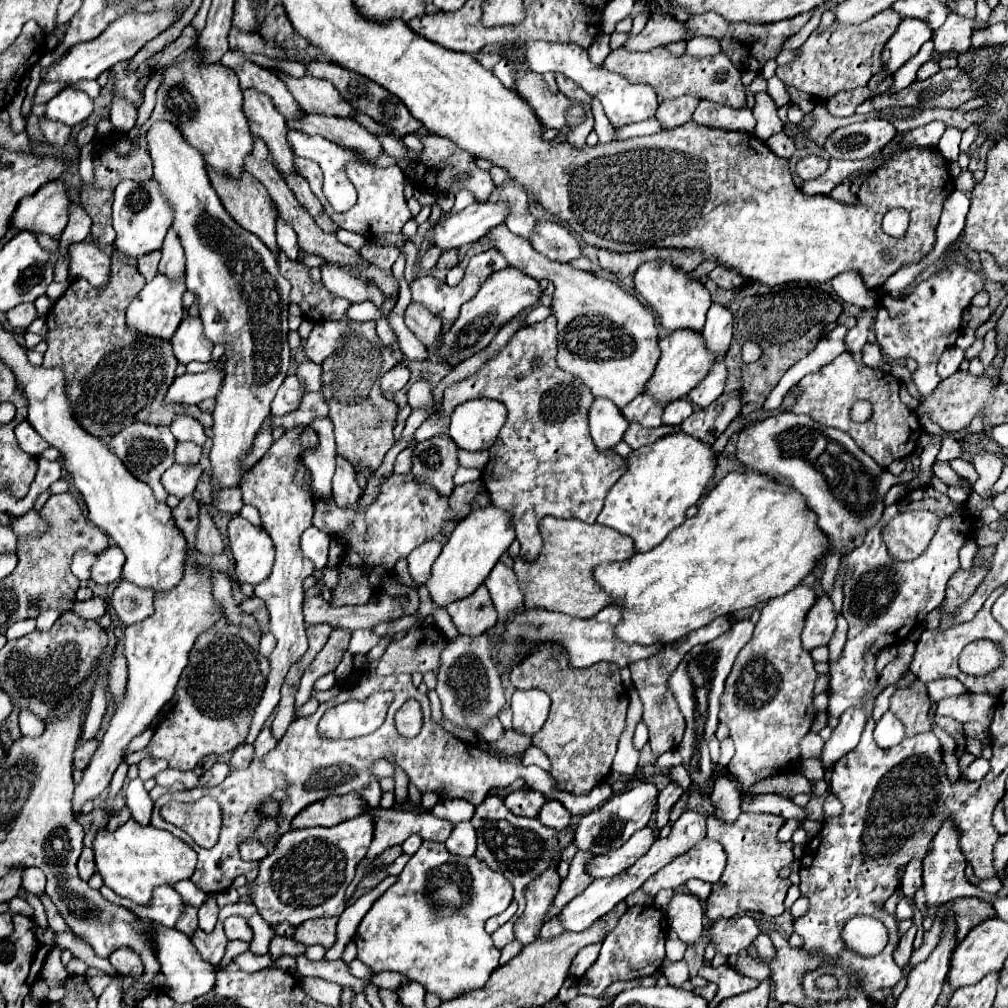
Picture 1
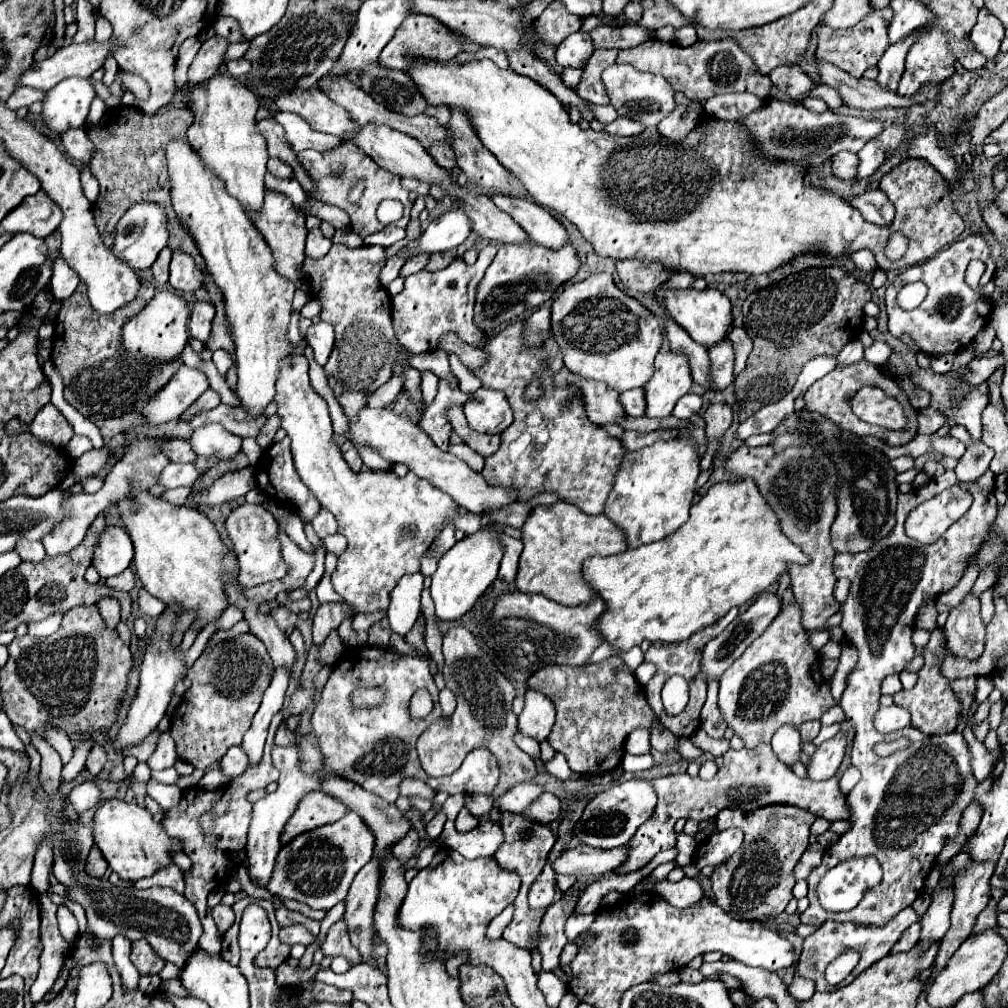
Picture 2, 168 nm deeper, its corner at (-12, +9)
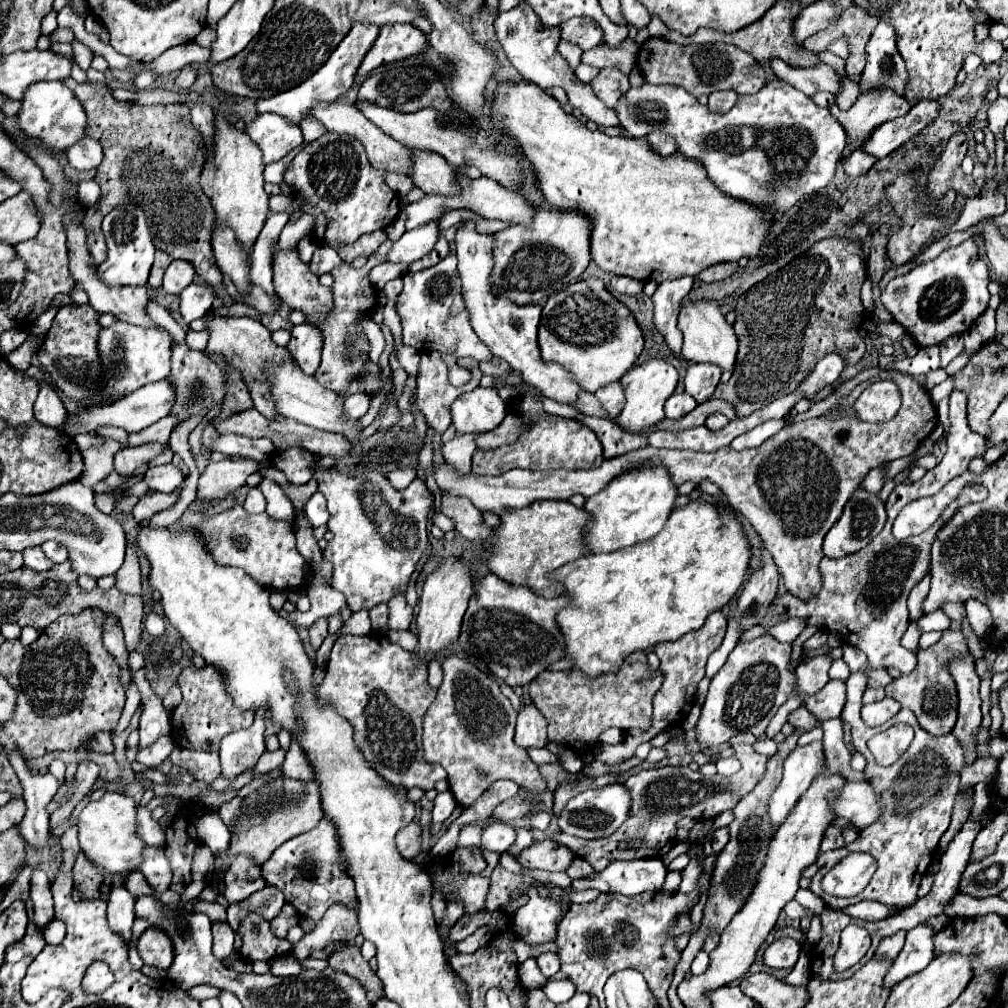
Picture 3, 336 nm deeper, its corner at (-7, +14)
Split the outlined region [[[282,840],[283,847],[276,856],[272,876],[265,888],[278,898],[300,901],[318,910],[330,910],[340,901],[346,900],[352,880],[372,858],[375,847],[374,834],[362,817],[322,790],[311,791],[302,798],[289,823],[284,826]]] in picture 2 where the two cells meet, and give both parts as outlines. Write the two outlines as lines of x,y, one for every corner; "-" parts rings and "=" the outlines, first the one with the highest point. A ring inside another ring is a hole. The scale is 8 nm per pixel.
322,790
311,791
302,798
300,804
283,831
283,844
290,842
305,831
312,831
321,825
335,823
348,813
348,807
340,800
=
349,810
335,823
305,831
283,844
265,888
278,898
300,901
311,909
330,910
346,900
352,880
372,858
374,847
375,837
368,825
355,811

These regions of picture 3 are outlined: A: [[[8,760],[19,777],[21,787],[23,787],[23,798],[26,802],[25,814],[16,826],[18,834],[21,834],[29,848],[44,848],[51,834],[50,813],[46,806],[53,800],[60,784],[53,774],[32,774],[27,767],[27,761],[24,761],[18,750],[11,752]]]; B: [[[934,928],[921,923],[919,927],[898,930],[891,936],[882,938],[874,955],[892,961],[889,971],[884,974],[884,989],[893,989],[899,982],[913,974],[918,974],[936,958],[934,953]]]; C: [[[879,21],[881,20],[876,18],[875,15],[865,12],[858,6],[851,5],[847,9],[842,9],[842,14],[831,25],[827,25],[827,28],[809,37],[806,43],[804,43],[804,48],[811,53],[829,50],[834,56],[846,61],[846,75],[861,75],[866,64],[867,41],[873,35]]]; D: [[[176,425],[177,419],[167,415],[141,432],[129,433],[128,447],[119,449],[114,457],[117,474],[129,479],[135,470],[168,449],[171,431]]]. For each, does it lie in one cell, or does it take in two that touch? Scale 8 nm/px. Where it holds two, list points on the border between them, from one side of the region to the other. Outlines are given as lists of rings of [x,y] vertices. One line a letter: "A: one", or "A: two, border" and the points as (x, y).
A: one
B: two, border (906, 931), (902, 947), (892, 961)
C: two, border (827, 49), (837, 37), (843, 36), (849, 46), (849, 55), (846, 60)
D: two, border (167, 445), (158, 442), (148, 442), (141, 445), (128, 446)

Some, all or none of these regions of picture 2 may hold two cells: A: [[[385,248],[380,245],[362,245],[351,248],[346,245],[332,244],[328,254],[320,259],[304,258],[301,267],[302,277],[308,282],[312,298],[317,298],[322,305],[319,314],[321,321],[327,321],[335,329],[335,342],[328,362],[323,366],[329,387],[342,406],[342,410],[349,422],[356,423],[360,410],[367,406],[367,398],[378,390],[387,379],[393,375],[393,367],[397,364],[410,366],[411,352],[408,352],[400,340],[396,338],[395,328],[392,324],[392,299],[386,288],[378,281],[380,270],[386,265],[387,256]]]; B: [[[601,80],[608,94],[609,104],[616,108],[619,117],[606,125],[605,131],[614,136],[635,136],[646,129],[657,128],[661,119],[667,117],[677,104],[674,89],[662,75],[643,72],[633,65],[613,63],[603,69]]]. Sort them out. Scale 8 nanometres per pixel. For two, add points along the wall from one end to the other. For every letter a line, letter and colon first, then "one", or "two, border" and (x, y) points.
A: one
B: two, border (619, 116), (626, 116), (639, 121), (647, 128)

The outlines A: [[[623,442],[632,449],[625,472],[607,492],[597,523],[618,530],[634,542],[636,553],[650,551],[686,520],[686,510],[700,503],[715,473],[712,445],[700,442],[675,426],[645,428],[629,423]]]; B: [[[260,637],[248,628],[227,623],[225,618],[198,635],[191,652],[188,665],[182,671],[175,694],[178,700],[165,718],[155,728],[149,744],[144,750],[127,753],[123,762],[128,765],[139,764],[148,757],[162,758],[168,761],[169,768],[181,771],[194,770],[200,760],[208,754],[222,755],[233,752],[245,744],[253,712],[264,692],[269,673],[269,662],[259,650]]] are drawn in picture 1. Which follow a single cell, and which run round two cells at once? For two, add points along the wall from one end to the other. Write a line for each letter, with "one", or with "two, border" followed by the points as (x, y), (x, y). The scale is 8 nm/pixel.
A: two, border (678, 430), (668, 435), (663, 435), (656, 441), (632, 449)
B: one

